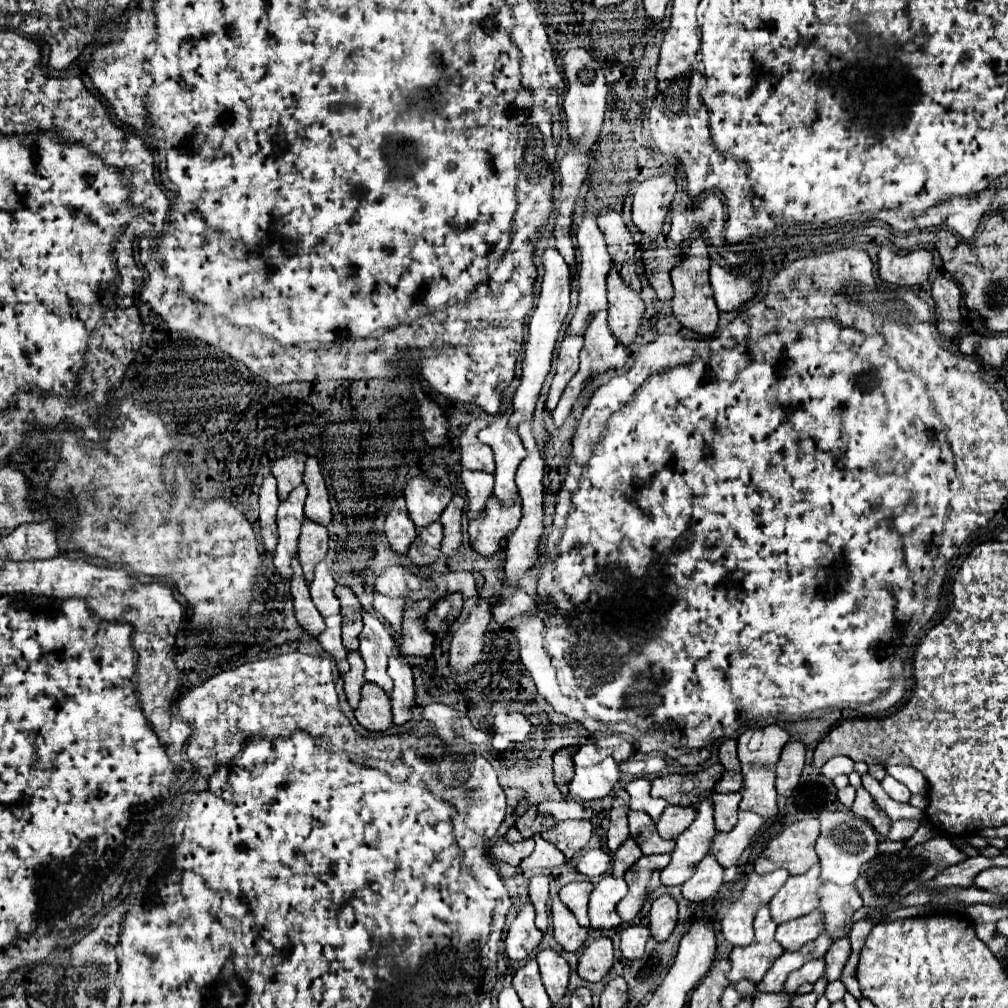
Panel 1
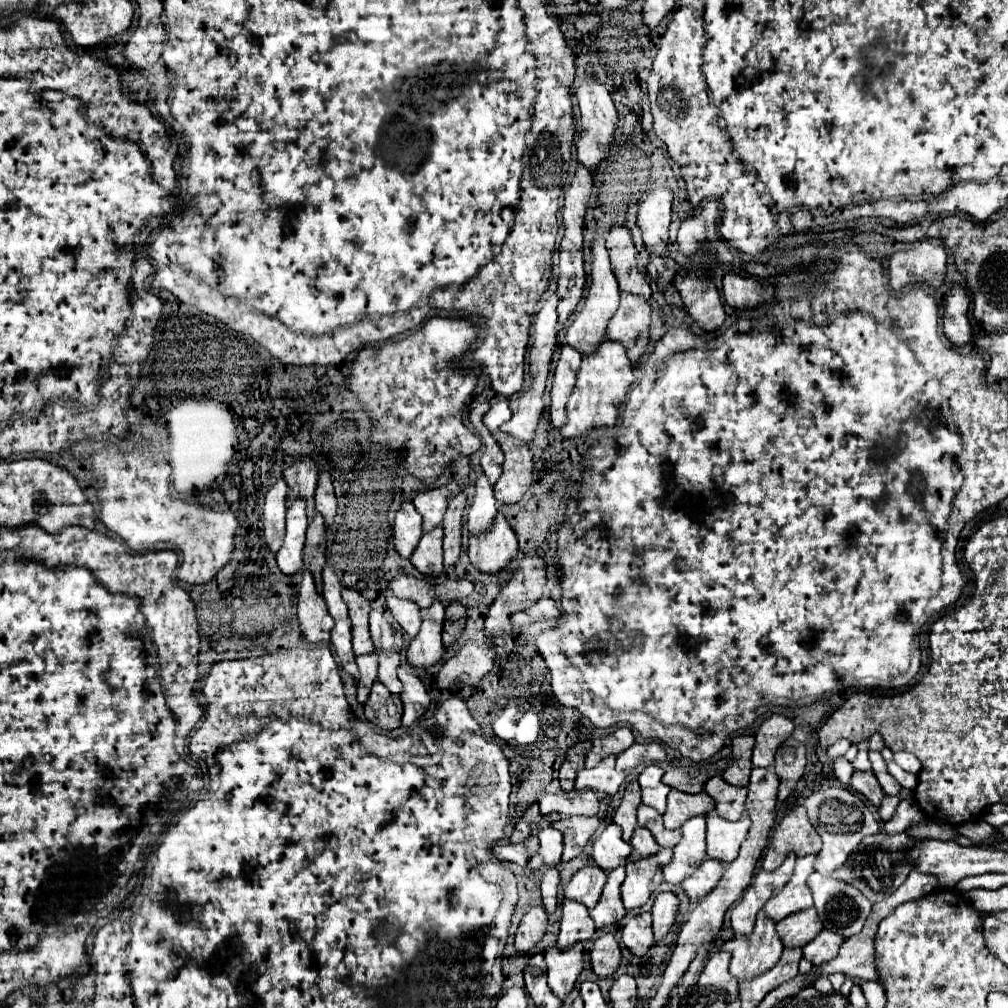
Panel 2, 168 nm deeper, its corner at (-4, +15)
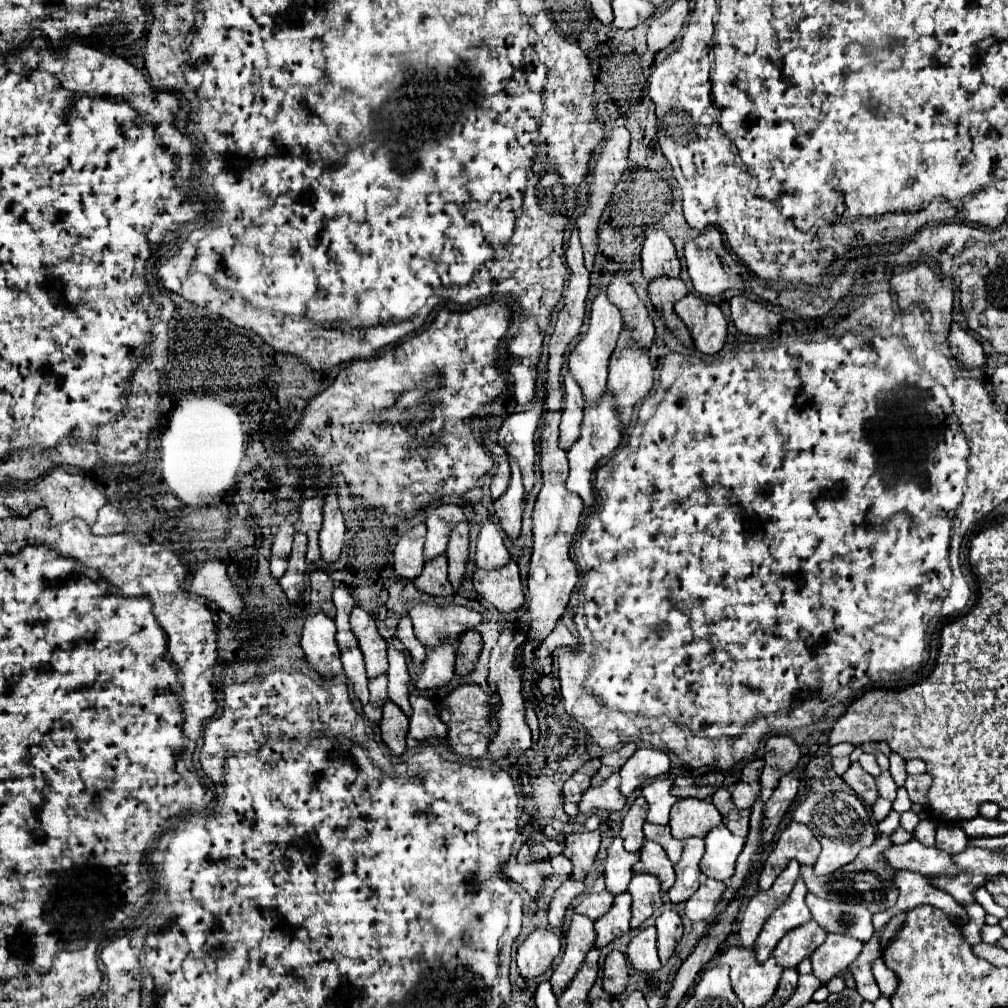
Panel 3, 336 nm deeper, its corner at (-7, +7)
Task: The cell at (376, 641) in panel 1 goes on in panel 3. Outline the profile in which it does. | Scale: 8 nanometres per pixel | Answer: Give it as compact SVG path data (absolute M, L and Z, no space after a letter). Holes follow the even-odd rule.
M393 645L387 647L389 651L389 669L387 669L387 677L389 677L389 699L401 707L401 711L409 717L411 715L411 705L409 705L409 671L407 671L407 659L405 655L395 649Z

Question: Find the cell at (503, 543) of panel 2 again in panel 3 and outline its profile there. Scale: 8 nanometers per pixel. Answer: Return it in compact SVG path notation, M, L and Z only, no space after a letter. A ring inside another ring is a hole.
M513 559L497 569L477 567L473 573L473 585L477 593L485 597L491 605L495 605L501 613L511 613L519 609L525 601L521 591L519 567Z

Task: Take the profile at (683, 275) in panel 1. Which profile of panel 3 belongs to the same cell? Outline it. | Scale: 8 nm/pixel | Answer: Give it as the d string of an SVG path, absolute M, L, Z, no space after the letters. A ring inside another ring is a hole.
M689 293L675 303L675 313L691 329L695 347L701 353L713 355L721 351L727 337L727 319L717 305L703 301L695 293Z

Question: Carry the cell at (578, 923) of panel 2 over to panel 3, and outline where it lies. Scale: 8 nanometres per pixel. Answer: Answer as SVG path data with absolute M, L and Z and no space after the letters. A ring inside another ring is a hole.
M573 915L571 927L567 931L565 953L561 957L561 963L555 967L551 975L551 987L557 995L561 995L561 991L567 987L571 977L577 973L585 955L595 945L595 937L597 933L593 929L593 921L583 915Z

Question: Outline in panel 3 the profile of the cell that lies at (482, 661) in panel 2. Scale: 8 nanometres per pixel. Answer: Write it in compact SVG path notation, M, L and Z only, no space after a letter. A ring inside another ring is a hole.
M463 683L457 685L449 695L443 699L443 707L439 717L449 727L449 745L459 755L481 757L487 751L487 743L491 743L491 735L497 729L497 713L501 709L499 697L485 693L477 683Z

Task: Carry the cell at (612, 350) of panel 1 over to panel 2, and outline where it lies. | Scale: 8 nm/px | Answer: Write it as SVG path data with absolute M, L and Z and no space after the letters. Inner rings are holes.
M604 341L594 355L582 359L576 387L568 399L568 423L560 429L564 439L580 439L596 427L614 427L618 419L620 405L626 397L628 387L634 383L632 365L626 357L626 351L616 341Z

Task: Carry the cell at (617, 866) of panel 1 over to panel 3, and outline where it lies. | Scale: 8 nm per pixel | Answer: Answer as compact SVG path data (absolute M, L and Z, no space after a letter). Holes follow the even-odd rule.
M645 841L639 853L641 853L641 859L633 865L633 873L657 875L661 879L663 891L667 891L675 881L675 873L673 873L673 863L669 861L663 847L655 841Z

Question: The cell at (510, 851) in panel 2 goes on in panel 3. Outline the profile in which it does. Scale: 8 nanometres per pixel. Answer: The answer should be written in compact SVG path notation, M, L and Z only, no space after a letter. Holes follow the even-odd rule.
M511 857L511 859L503 865L503 873L505 873L509 879L521 883L531 897L537 897L543 879L551 875L551 863L549 863L549 861L519 863L515 857Z

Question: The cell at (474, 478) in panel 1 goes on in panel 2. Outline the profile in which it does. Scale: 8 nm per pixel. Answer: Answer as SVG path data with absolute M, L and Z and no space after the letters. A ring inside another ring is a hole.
M486 475L476 479L476 495L468 509L468 531L470 533L486 533L498 513L496 499L492 493L492 485L488 483Z

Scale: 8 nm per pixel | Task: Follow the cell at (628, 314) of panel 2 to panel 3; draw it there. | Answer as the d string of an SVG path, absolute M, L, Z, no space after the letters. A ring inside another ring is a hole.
M629 327L621 331L617 347L611 355L607 387L615 389L619 407L623 409L623 425L627 427L633 411L631 407L639 403L653 387L653 367L647 349L633 339L633 331Z

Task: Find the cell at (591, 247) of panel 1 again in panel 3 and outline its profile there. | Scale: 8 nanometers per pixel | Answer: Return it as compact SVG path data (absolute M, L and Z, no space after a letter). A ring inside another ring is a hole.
M603 289L593 305L591 305L591 317L589 317L589 329L585 333L585 337L581 337L569 355L569 369L575 377L575 381L579 381L579 387L583 391L583 397L587 401L595 401L595 397L601 397L607 389L607 365L609 365L609 357L615 349L615 341L619 337L619 331L623 327L623 319L621 319L621 311L609 301L607 291Z

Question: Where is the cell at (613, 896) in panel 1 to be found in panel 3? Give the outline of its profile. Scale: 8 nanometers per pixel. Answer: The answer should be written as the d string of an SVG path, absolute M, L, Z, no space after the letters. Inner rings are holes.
M619 893L615 895L611 909L595 921L597 931L595 947L605 947L613 939L625 935L629 931L629 919L631 919L631 895Z

